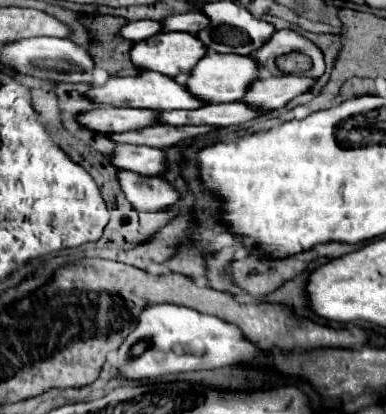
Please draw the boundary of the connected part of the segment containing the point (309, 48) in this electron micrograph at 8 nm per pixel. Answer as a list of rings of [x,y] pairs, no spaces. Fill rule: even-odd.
[[[277,30],[269,42],[259,50],[255,52],[255,60],[269,72],[269,74],[281,74],[281,70],[277,68],[277,58],[283,56],[283,54],[289,54],[289,52],[303,52],[307,56],[311,56],[313,60],[313,66],[309,72],[305,72],[305,76],[321,76],[325,72],[325,58],[323,58],[323,52],[319,46],[315,46],[311,40],[307,40],[305,36],[301,36],[299,32],[295,30]]]

